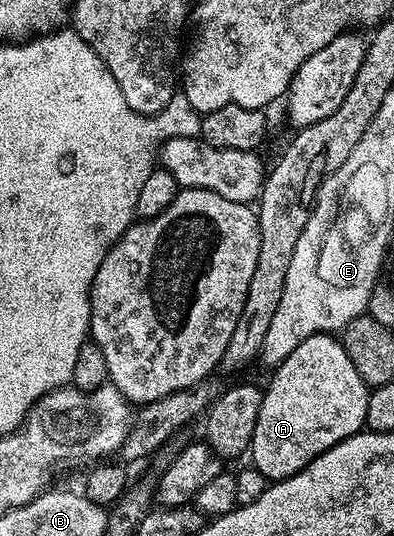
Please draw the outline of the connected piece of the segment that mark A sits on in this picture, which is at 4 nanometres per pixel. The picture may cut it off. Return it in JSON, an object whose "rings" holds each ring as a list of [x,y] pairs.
{"rings":[[[323,332],[308,336],[273,371],[270,383],[264,386],[260,416],[256,420],[256,432],[250,441],[249,461],[267,480],[291,478],[304,469],[313,458],[340,444],[345,438],[359,433],[365,427],[370,390],[360,380],[360,372],[352,368],[348,352],[344,352],[341,341],[333,333]]]}

